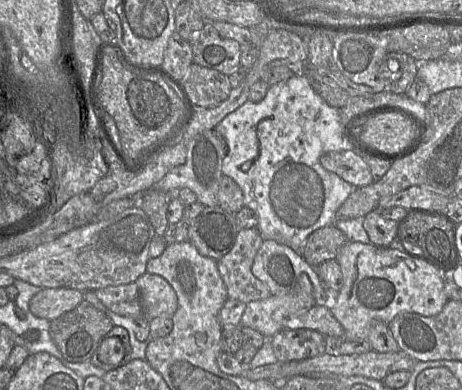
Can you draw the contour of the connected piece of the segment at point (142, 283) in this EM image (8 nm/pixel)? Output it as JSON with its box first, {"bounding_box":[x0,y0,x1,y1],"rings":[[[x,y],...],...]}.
{"bounding_box":[135,272,178,321],"rings":[[[145,272],[135,283],[138,286],[143,315],[148,321],[156,317],[172,318],[178,307],[176,292],[161,276]]]}

